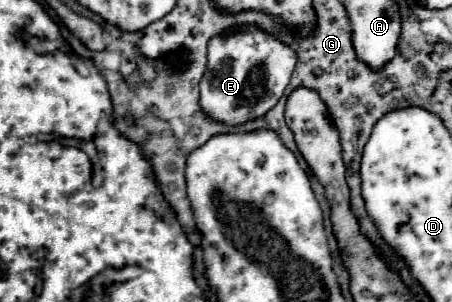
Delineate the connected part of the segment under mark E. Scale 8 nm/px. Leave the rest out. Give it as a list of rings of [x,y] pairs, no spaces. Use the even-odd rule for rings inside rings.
[[[258,26],[226,28],[208,42],[208,66],[200,80],[200,104],[210,118],[242,124],[264,116],[284,94],[298,62],[296,52]]]

